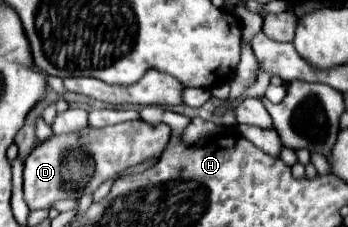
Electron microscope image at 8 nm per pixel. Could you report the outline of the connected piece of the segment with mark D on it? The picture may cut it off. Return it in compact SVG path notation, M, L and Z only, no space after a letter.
M124 121L110 127L86 127L74 133L52 135L30 151L24 161L24 199L30 209L52 209L60 199L80 199L92 195L104 181L116 179L128 167L158 159L172 135L166 123L148 125L146 121Z

